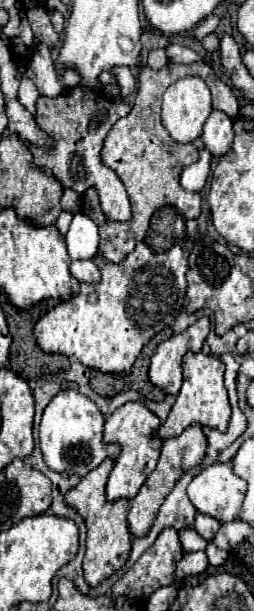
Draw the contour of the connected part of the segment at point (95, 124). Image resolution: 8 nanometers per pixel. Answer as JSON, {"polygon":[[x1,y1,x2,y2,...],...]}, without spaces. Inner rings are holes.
{"polygon":[[90,90,90,94,78,94,78,98,74,98,74,102,66,102,66,98,56,96,56,98,48,98,48,96,40,96,36,100,36,124,40,130,44,130,54,144,46,150,40,148,32,142,26,142,28,150,32,152,32,162,36,168,44,170,46,174,54,176,64,188,70,188,78,194,82,194,88,188,96,188,100,192,100,202,102,202,102,212,108,220,130,220,130,202,128,202,128,194,126,188,122,186,120,178,102,164,100,160,100,150,104,144,106,134,110,132,110,128,114,126,114,122,122,116,126,116,130,112,130,106,126,102,122,104,114,104,110,100,108,94,104,94,102,90]]}

